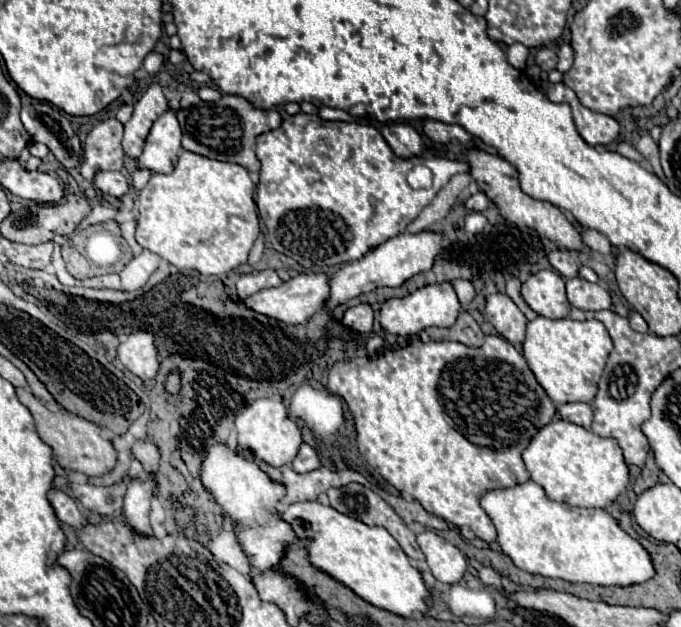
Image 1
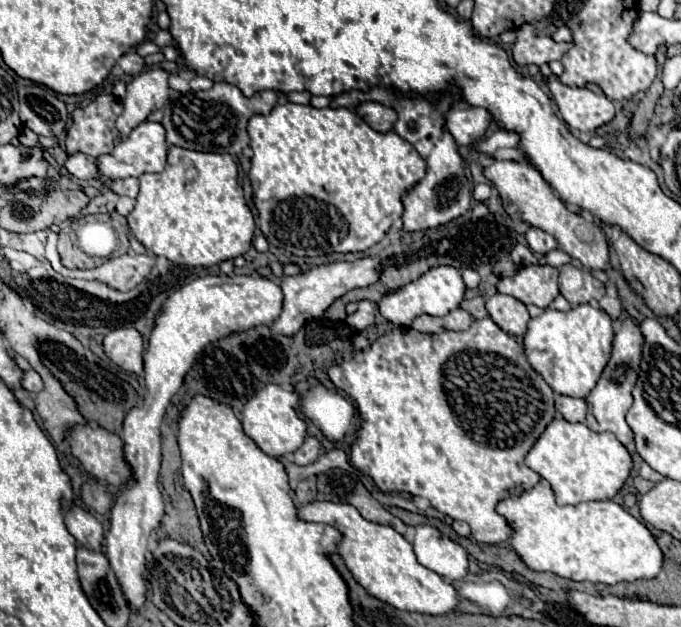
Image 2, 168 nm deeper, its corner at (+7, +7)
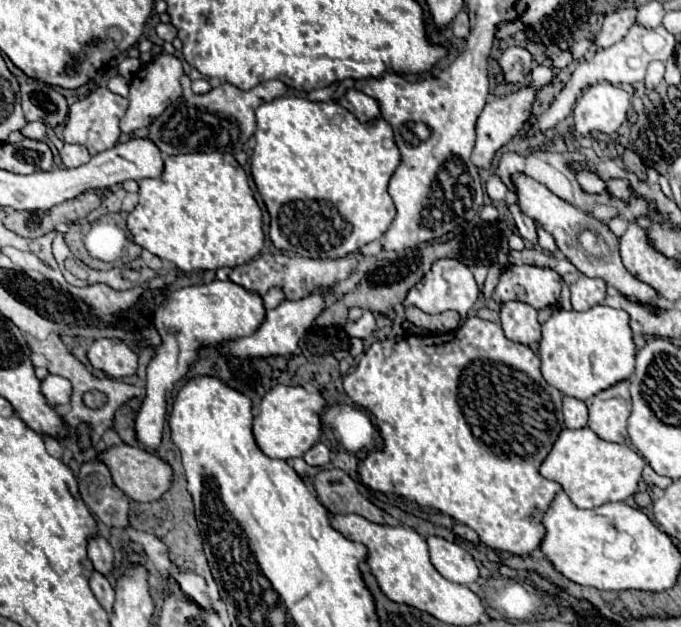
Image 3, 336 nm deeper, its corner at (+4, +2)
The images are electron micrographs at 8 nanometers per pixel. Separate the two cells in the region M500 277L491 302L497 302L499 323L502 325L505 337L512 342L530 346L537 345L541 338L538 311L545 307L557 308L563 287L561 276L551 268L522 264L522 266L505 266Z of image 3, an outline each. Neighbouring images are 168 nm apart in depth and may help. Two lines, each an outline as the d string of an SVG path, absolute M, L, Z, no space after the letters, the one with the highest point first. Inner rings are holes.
M528 264L507 265L500 277L491 299L497 306L518 301L538 311L545 307L557 308L563 281L555 270Z
M510 301L498 306L503 333L508 340L530 346L541 338L538 310L525 302Z

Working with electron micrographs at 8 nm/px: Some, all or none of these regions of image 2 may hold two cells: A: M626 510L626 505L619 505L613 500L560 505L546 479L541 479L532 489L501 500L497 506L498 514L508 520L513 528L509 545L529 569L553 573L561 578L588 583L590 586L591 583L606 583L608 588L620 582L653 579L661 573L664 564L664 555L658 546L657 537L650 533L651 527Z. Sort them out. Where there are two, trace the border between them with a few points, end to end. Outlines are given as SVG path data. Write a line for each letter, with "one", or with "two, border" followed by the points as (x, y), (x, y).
A: one

